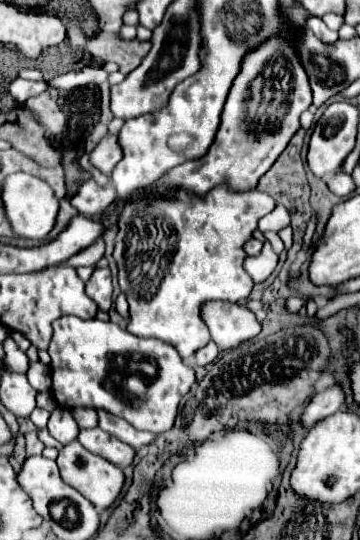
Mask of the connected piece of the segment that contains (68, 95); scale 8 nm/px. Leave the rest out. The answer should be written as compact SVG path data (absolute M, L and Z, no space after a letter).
M86 85L80 89L72 89L72 91L58 91L58 105L60 105L62 113L66 115L66 129L54 137L56 139L54 143L62 151L62 165L66 171L66 189L68 189L68 197L72 197L78 191L78 187L90 177L90 173L86 173L78 165L78 159L82 155L86 135L92 131L94 123L98 123L98 119L100 119L100 89L98 89L98 85Z

